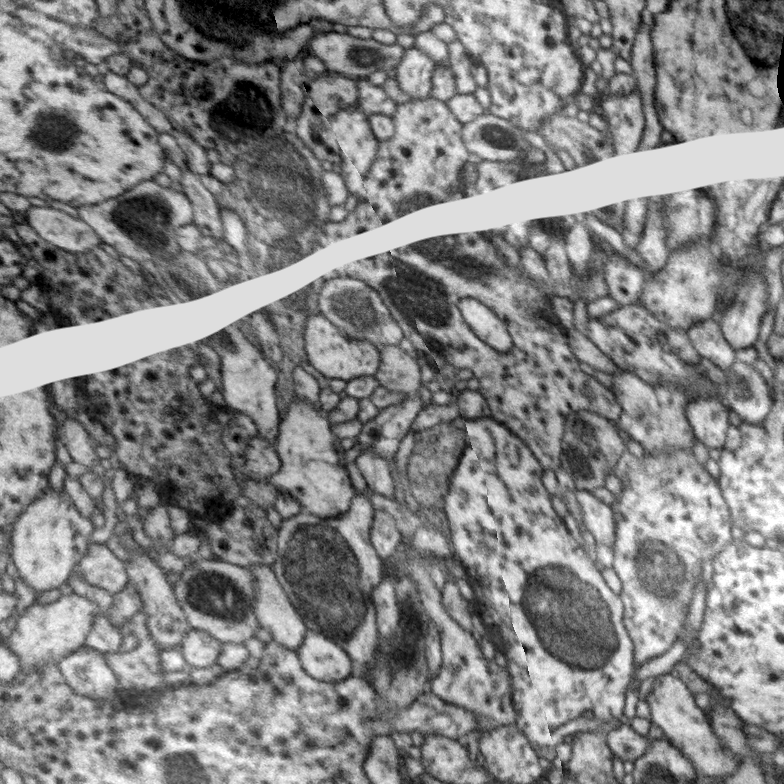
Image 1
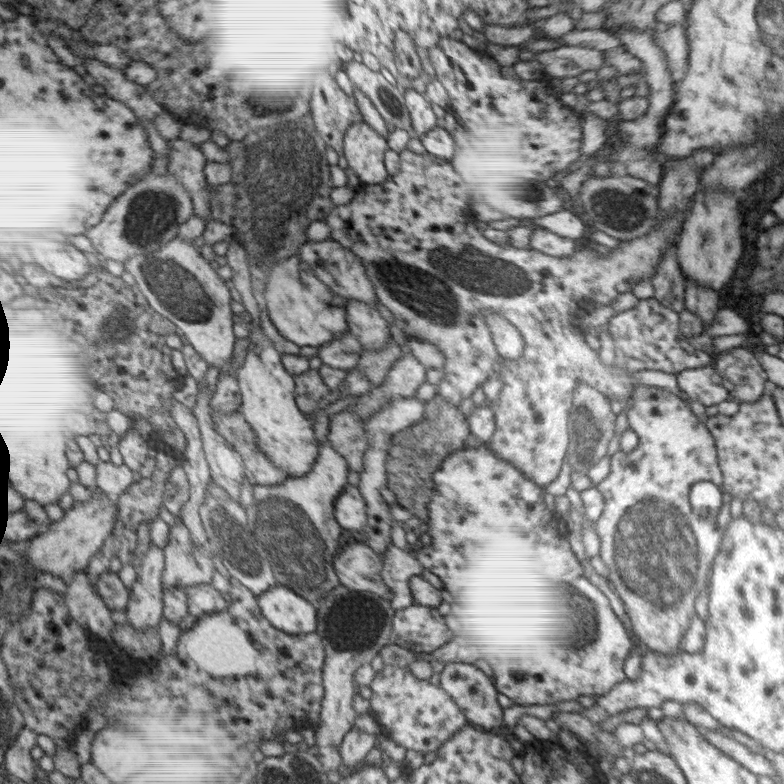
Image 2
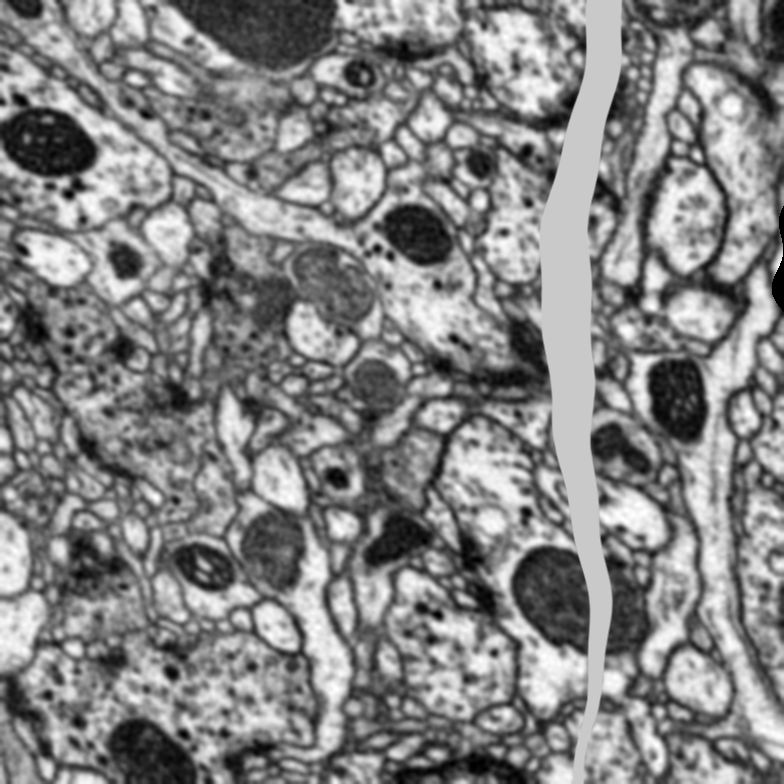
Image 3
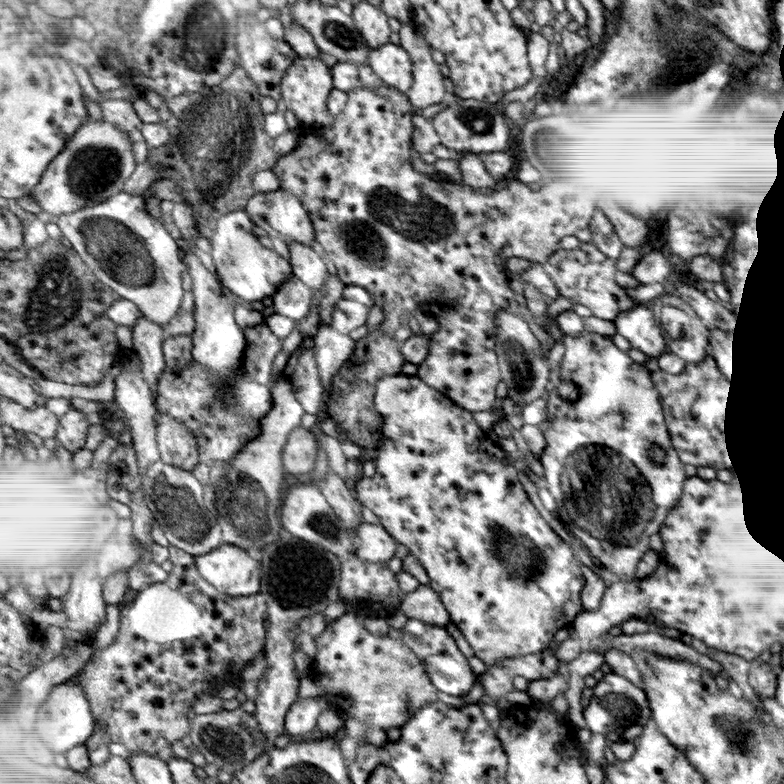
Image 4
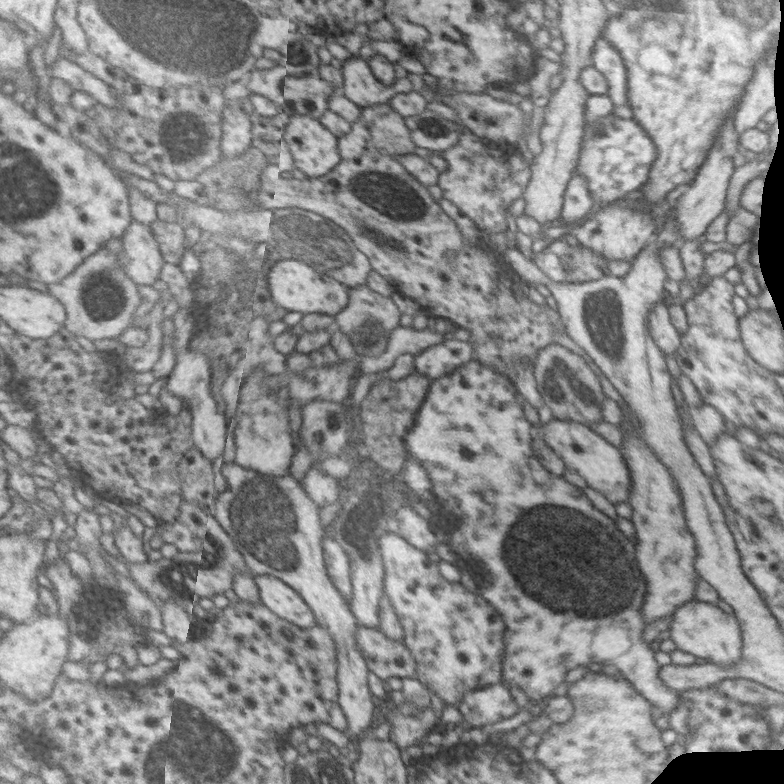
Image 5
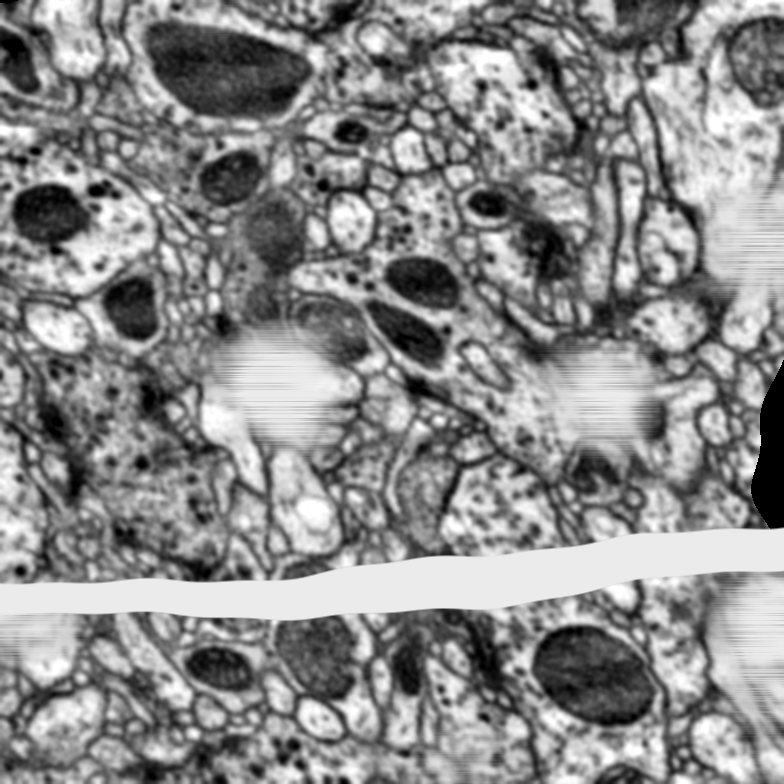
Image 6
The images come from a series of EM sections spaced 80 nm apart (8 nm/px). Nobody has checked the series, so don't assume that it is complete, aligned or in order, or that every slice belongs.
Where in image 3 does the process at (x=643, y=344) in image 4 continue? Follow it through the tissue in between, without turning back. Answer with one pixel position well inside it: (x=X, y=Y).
(x=746, y=420)

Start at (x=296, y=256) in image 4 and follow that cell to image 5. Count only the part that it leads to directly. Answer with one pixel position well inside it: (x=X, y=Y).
(x=370, y=319)

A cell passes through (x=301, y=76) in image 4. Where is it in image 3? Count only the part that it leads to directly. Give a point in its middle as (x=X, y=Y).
(x=361, y=176)

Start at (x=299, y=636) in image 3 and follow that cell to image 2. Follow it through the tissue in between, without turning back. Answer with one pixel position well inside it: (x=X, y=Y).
(x=286, y=610)

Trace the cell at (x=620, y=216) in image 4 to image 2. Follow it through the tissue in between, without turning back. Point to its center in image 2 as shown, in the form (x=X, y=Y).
(x=703, y=303)

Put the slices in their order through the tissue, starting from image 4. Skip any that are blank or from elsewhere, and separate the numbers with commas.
4, 2, 1, 6, 5, 3

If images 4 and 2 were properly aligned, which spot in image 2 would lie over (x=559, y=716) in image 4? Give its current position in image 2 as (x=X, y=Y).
(x=589, y=775)

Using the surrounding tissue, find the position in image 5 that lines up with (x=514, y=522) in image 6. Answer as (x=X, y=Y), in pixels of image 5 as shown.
(x=483, y=436)

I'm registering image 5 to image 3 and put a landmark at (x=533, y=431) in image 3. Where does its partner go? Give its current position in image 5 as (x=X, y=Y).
(x=521, y=375)

